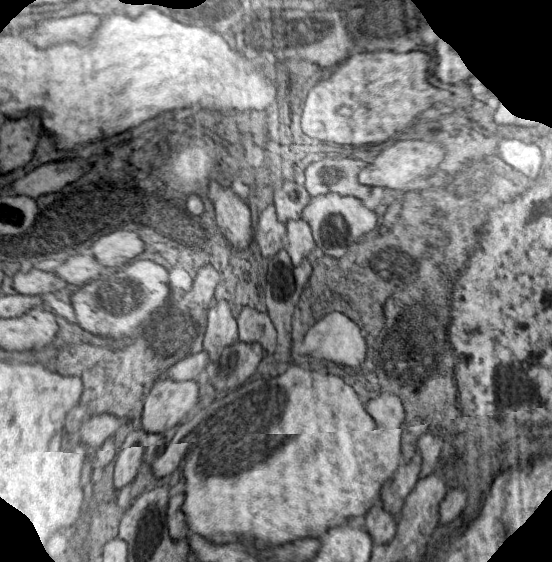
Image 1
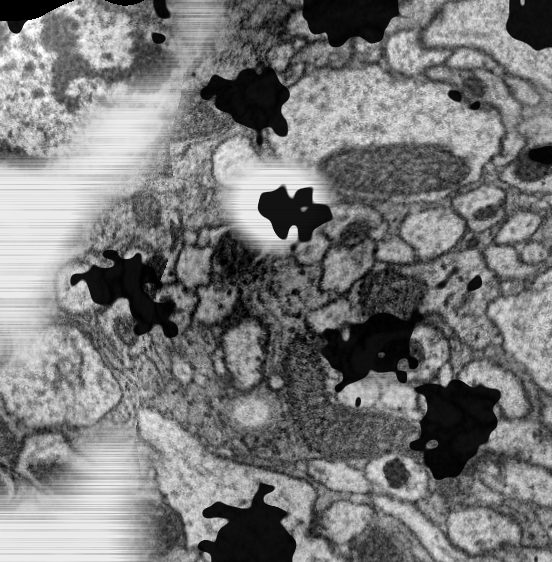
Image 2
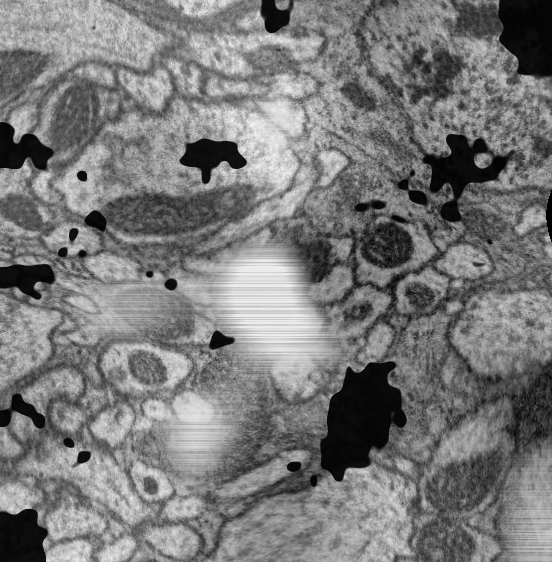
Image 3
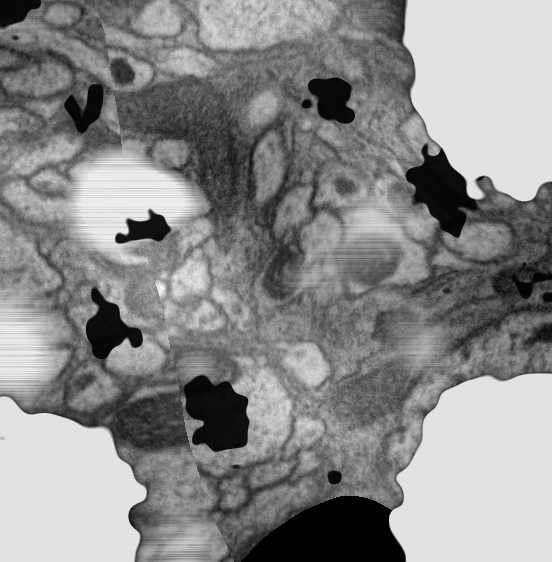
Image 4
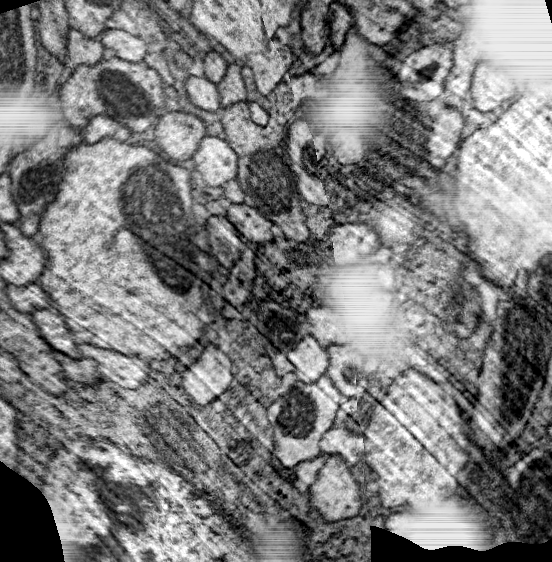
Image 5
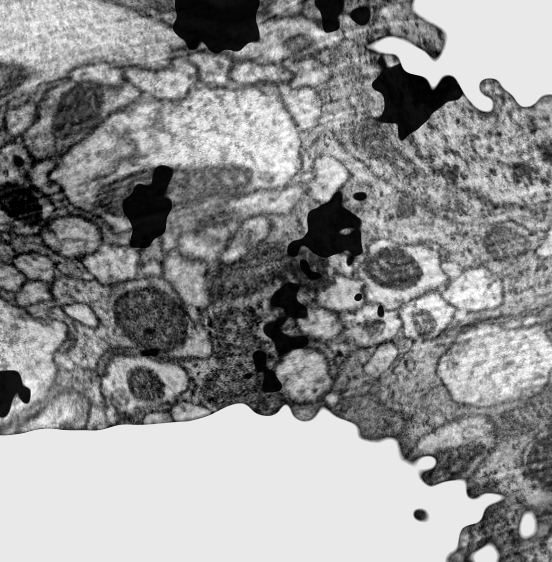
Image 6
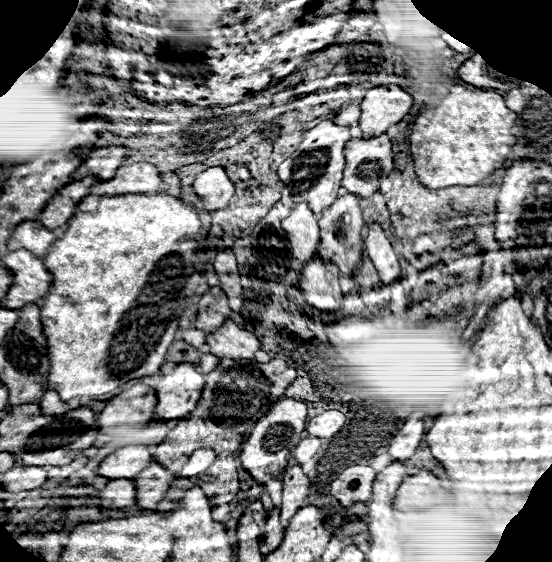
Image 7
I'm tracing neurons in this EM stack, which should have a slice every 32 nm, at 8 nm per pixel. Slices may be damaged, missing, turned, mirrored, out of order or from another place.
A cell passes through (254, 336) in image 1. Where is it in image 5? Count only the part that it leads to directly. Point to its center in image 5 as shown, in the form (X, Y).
(238, 288)

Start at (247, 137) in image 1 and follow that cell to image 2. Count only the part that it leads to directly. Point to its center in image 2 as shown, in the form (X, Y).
(182, 369)

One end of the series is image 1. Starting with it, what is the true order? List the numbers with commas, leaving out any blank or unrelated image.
1, 2, 4, 5, 7, 6, 3

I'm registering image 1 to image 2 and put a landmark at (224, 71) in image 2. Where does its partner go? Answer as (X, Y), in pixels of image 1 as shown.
(431, 397)

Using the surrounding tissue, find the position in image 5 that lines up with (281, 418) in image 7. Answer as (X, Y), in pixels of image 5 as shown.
(311, 180)

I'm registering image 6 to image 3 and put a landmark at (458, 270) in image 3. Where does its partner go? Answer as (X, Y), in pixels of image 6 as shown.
(465, 302)

